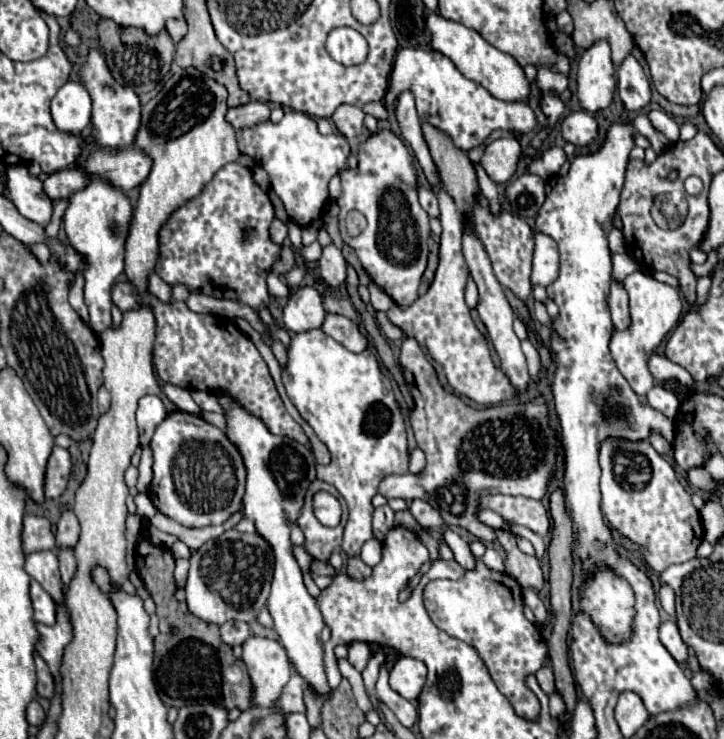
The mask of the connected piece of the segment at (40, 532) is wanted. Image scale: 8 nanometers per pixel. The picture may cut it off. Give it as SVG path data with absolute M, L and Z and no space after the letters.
M26 515L22 527L22 545L26 553L54 549L56 545L54 545L54 533L50 521L42 515Z

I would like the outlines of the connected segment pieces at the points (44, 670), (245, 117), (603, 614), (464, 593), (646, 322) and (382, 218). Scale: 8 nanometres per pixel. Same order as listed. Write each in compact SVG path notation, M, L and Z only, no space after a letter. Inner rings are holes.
M38 653L34 655L34 661L36 661L36 673L38 673L38 687L36 687L36 691L38 691L40 697L50 699L52 691L54 691L54 679L52 679L52 675L48 671L48 665L44 665L44 659Z
M250 101L248 105L228 109L228 113L226 113L226 121L234 129L248 129L252 125L268 121L268 117L270 117L270 107L260 101Z
M598 569L594 573L594 579L580 587L580 607L592 617L592 621L600 627L600 633L608 641L620 643L630 637L630 623L634 617L634 593L630 585L624 579L616 577L610 569Z
M480 557L476 567L456 581L430 581L424 589L424 605L434 625L448 635L472 645L490 671L492 681L504 693L516 713L536 719L536 695L526 687L526 677L548 665L548 645L540 629L522 613L522 587L508 573L488 569Z
M642 271L630 273L624 279L624 287L630 295L630 325L626 329L614 329L610 339L610 353L620 373L632 385L632 389L644 397L648 389L654 385L654 377L648 369L648 361L660 349L662 341L672 331L672 327L680 321L682 301L680 301L680 293L674 287L660 283L654 277L644 275Z
M378 131L376 135L368 137L360 145L360 155L358 155L358 169L346 169L340 173L342 177L342 197L338 199L340 205L340 233L342 241L350 245L360 263L364 265L366 273L372 277L372 281L382 287L396 305L412 305L418 299L418 285L422 279L422 273L426 269L426 259L428 259L428 237L430 237L430 223L428 223L428 213L420 207L418 203L418 193L416 193L416 173L414 173L414 157L410 153L410 147L402 139L398 139L392 131ZM358 209L364 213L368 219L368 227L358 235L350 237L344 227L346 213Z

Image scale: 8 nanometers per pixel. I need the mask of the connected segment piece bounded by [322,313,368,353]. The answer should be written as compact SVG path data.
M328 313L322 323L322 331L354 353L362 353L368 345L366 337L360 333L360 327L342 315Z

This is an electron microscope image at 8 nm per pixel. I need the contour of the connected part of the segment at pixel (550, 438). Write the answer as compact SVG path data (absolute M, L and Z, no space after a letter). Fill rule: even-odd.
M412 337L402 341L400 365L416 403L410 415L414 437L430 437L430 453L426 453L428 465L424 471L416 475L388 475L380 483L380 495L386 499L400 497L406 503L414 499L430 501L448 527L464 527L480 541L494 543L494 531L476 515L478 499L488 493L542 499L554 473L556 437L546 417L548 409L544 399L526 405L498 405L486 409L470 407L440 385L434 367Z

